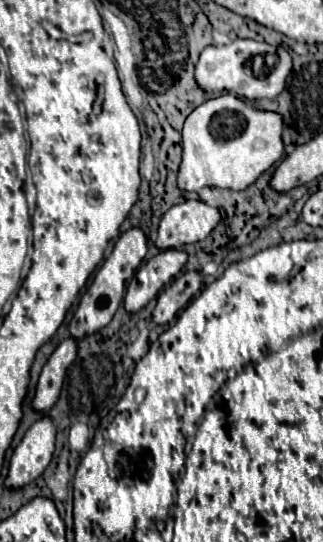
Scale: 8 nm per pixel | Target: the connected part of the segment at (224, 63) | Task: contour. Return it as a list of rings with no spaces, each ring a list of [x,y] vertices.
[[[234,40],[226,46],[208,46],[196,64],[196,82],[208,92],[234,92],[246,100],[276,98],[292,70],[292,56],[282,46],[256,40]]]

